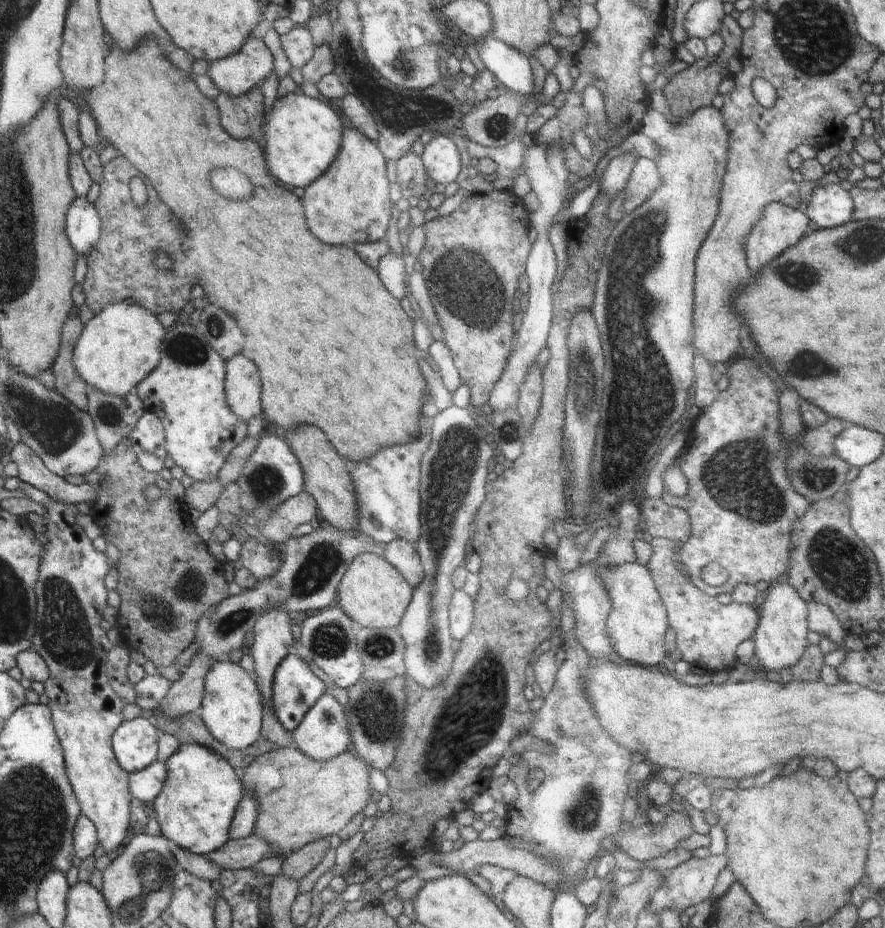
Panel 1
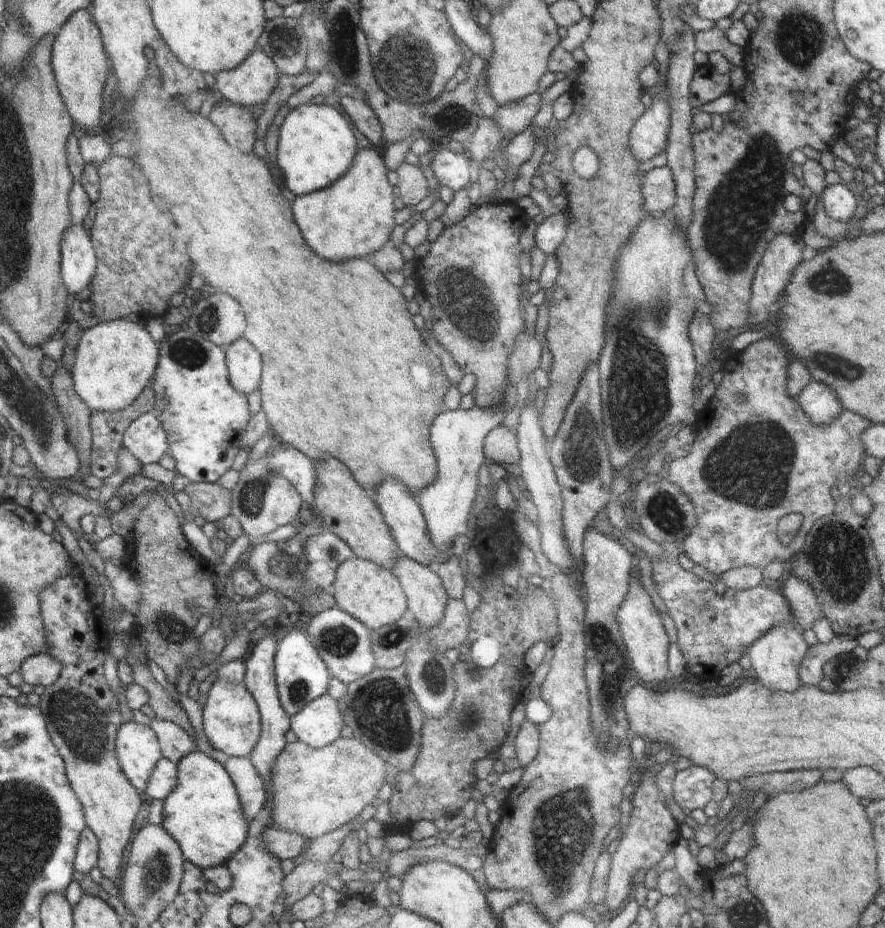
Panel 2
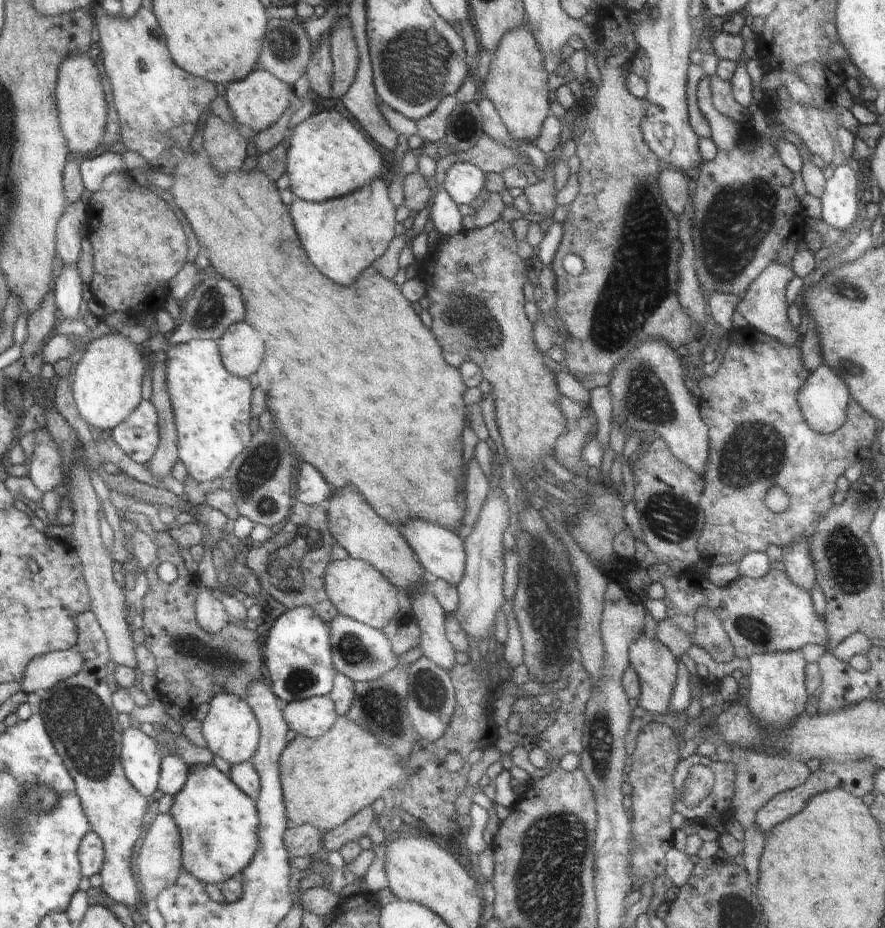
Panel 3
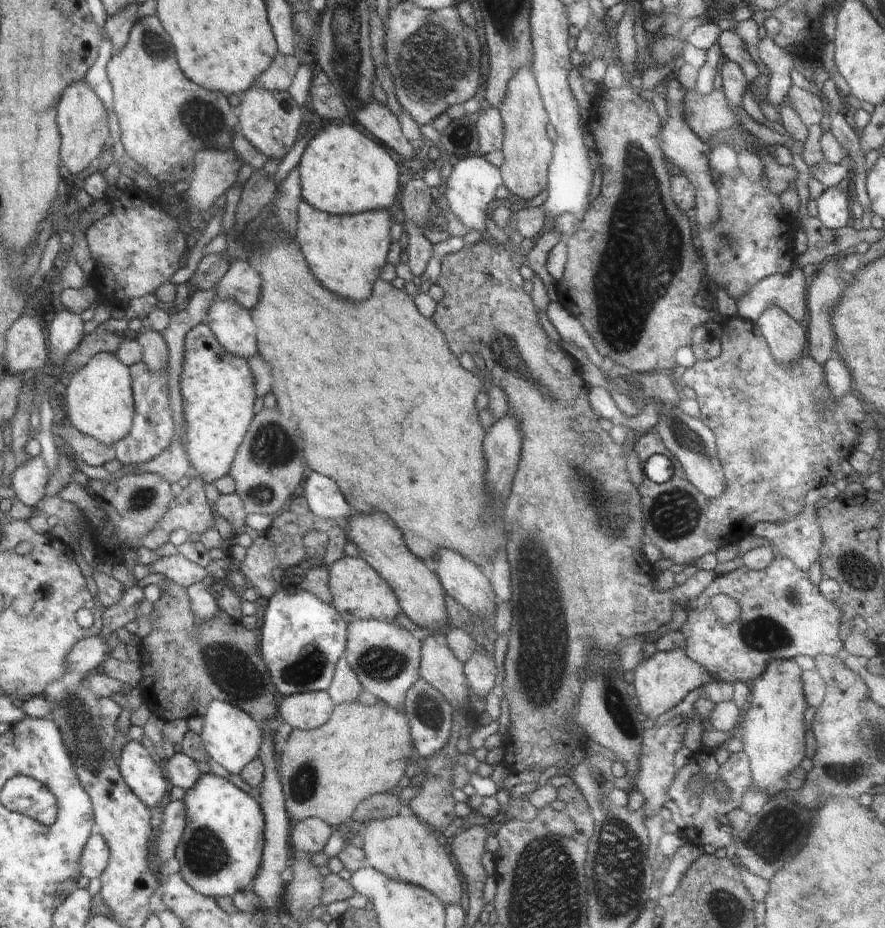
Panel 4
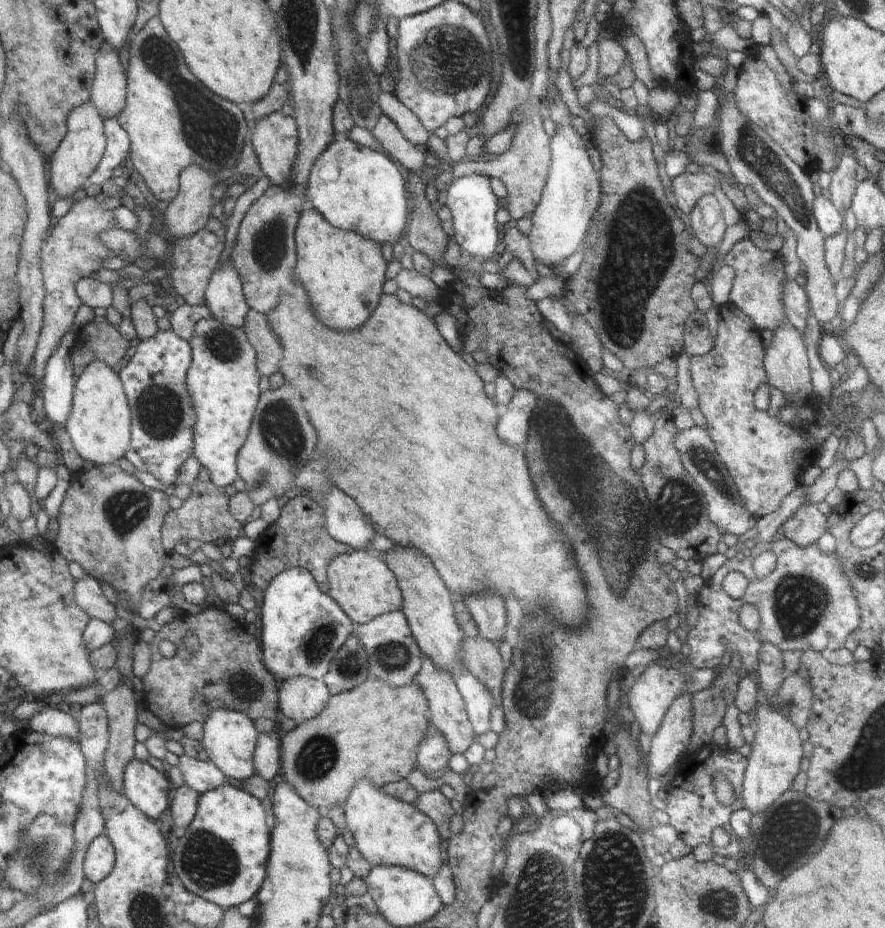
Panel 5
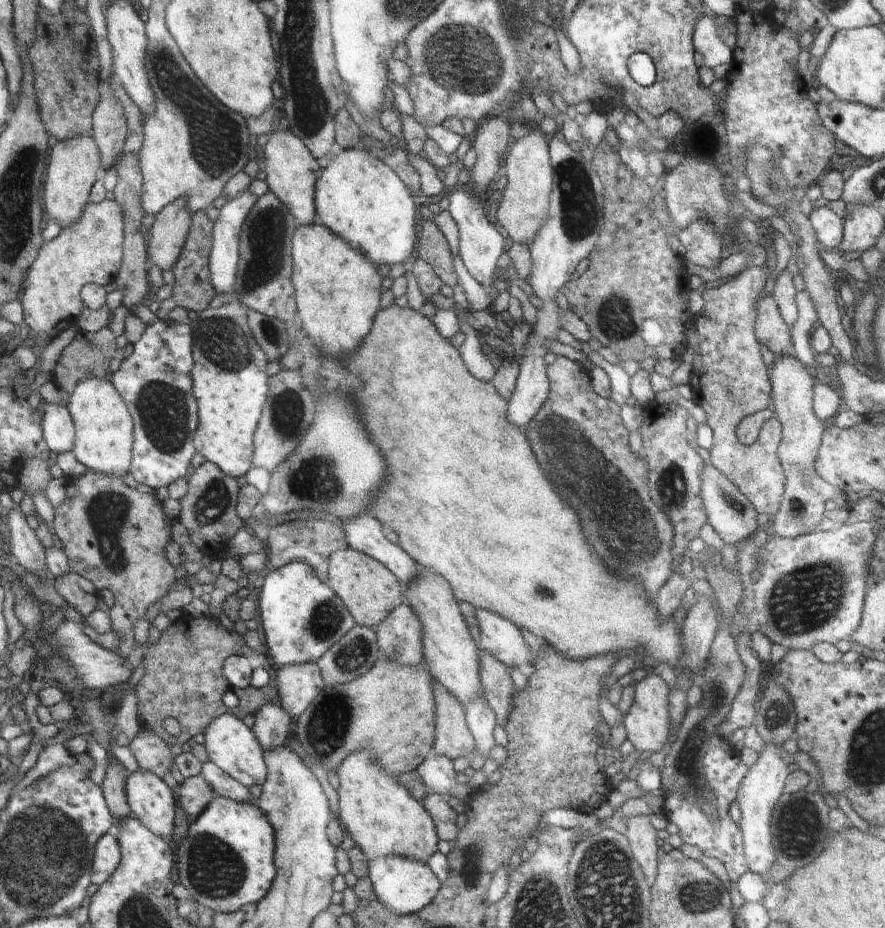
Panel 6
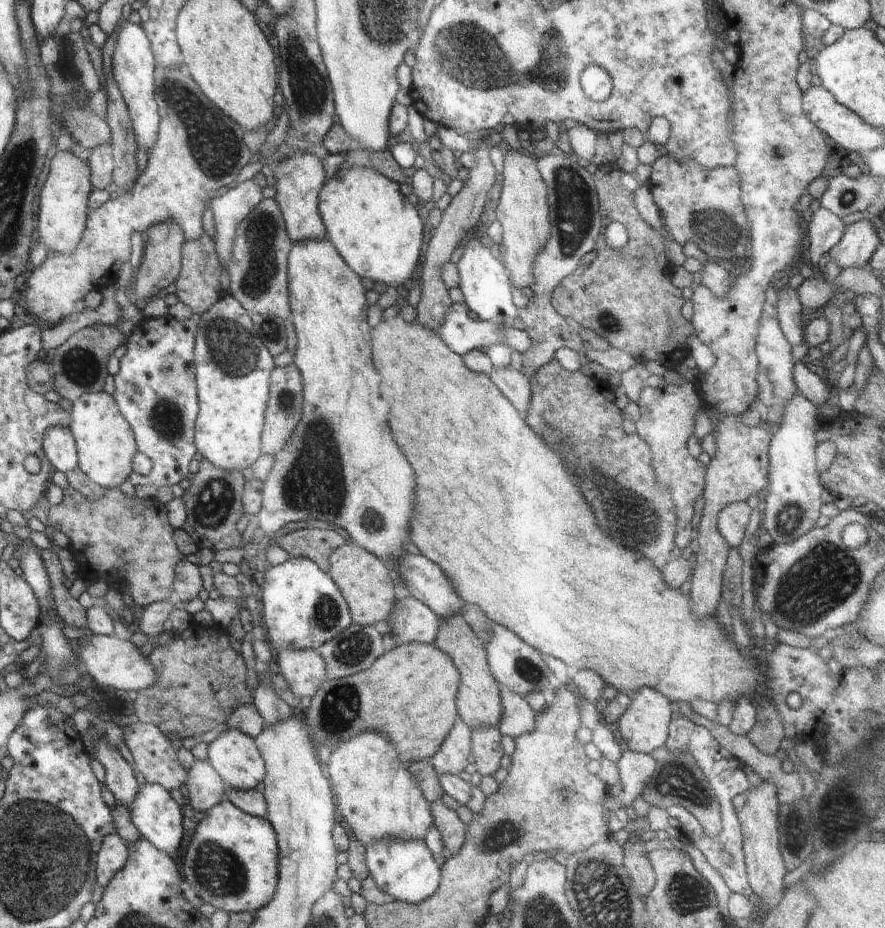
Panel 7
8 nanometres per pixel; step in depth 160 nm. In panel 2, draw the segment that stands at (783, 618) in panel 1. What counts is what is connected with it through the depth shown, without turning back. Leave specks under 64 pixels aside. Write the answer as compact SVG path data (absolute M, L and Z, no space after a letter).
M784 621L774 625L754 644L750 645L746 655L750 658L756 679L773 691L792 692L801 685L799 666L806 656L808 644L802 638L802 627L796 621Z

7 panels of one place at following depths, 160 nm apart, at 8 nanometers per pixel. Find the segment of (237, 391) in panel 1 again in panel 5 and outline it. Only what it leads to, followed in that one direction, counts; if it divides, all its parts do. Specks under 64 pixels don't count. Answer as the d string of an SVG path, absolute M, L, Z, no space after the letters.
M231 258L222 268L216 268L214 274L209 280L205 292L205 305L210 310L212 316L226 327L232 327L244 330L245 321L248 318L247 302L244 302L242 296L242 287L240 286L240 277L237 270L232 266Z

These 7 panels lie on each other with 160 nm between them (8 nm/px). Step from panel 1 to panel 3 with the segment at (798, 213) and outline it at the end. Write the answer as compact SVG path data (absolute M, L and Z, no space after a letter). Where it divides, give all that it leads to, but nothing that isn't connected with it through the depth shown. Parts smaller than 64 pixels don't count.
M774 261L759 274L758 280L751 284L750 288L742 295L742 300L737 304L736 310L748 320L748 326L764 334L776 337L785 345L797 344L800 336L791 326L794 324L787 314L785 290L788 283L794 278L795 272L792 266Z

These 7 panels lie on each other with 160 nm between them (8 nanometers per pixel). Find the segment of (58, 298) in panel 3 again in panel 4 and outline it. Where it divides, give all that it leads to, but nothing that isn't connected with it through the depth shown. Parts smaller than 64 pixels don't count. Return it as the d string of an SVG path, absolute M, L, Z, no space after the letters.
M62 309L56 311L51 320L48 336L50 344L50 363L57 362L61 365L63 374L61 378L67 381L66 372L63 370L67 356L77 347L77 344L83 339L83 321L79 314Z

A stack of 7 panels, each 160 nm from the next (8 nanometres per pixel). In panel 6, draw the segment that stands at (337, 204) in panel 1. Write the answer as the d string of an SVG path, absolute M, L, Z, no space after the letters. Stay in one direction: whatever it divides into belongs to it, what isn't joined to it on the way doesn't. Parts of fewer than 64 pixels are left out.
M308 223L300 225L295 232L296 294L300 294L300 324L306 334L312 334L316 342L324 344L324 350L332 356L348 354L356 350L360 340L370 332L374 316L380 308L380 274L374 263L367 257L362 256L352 248L341 236L330 232L326 226Z

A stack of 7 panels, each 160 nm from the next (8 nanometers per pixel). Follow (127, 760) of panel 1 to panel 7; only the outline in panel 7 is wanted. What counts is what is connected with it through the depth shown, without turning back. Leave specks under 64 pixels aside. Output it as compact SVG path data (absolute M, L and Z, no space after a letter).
M146 783L139 786L136 798L129 808L131 819L142 837L148 839L161 851L176 855L178 846L182 842L184 826L182 826L182 812L180 806L172 800L172 796L158 783Z

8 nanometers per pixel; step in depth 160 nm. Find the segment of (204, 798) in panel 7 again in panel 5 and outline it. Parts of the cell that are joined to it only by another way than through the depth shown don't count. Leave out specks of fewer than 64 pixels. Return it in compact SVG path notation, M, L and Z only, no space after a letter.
M186 785L174 789L172 804L169 808L177 830L177 836L180 837L180 833L185 832L187 826L195 820L199 796L199 792Z

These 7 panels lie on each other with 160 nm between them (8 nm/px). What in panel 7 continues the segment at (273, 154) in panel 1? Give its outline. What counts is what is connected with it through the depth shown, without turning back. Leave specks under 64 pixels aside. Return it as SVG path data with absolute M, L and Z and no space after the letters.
M349 166L338 170L331 178L329 178L319 194L319 213L324 216L324 226L328 226L328 238L332 238L332 242L336 242L336 246L340 246L340 254L346 262L352 262L352 266L356 266L356 270L360 270L360 274L364 274L364 278L372 278L376 282L384 282L388 286L398 286L414 281L418 278L416 270L420 269L420 258L424 258L424 238L428 238L428 222L424 221L424 214L420 214L420 206L417 206L417 200L411 195L408 187L401 182L389 179L380 171L372 167Z

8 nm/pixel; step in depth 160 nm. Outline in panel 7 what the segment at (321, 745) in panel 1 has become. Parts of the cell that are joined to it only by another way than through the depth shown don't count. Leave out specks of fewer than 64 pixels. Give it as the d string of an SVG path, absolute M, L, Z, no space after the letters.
M281 650L276 653L275 668L287 678L288 686L300 698L312 698L327 680L327 663L318 650Z

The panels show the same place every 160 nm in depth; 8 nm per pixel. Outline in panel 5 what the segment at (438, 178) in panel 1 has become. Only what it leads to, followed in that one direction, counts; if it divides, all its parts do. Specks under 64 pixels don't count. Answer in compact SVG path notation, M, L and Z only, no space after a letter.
M475 171L454 179L447 190L445 204L452 214L453 240L460 245L462 252L467 252L486 266L485 258L495 252L494 246L498 240L498 228L494 220L494 214L498 212L498 197L490 187L490 177Z

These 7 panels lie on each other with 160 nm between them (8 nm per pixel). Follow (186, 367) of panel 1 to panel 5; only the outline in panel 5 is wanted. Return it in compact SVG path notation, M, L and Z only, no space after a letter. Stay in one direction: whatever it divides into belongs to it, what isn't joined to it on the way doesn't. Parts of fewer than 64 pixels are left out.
M214 317L201 319L194 326L191 343L191 368L187 387L196 402L196 454L202 467L211 471L217 487L230 486L238 478L239 450L250 436L252 414L258 396L258 375L254 347L242 329L226 327Z

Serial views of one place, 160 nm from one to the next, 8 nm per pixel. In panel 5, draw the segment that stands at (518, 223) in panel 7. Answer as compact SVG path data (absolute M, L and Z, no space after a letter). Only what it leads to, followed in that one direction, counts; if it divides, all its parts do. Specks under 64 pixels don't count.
M524 102L522 108L527 111L527 117L516 125L516 134L509 149L498 156L488 156L479 159L466 159L457 162L452 166L454 178L465 176L470 172L477 171L490 178L496 177L501 180L507 188L508 205L504 211L505 218L510 223L517 224L520 218L531 216L538 208L540 194L546 188L546 176L548 176L548 166L550 166L550 136L544 132L544 104Z

